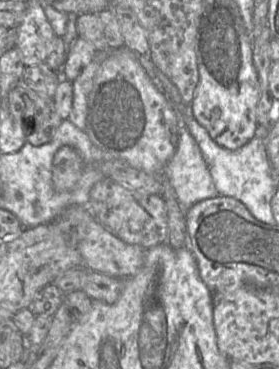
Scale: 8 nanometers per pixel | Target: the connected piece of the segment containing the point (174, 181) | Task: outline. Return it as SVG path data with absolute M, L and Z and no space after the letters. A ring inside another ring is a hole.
M179 127L176 152L164 175L184 210L219 195L201 150L187 127Z

